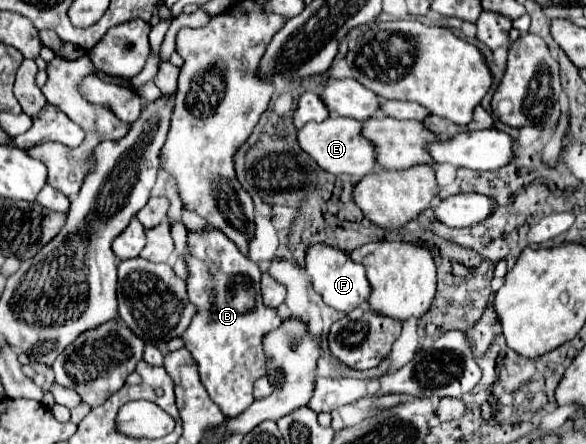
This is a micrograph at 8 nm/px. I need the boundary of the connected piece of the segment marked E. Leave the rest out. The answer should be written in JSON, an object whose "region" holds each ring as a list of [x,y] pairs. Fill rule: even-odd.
{"region":[[[328,116],[324,122],[308,122],[298,130],[298,142],[326,172],[362,178],[376,164],[376,148],[362,136],[362,122],[344,116]]]}

